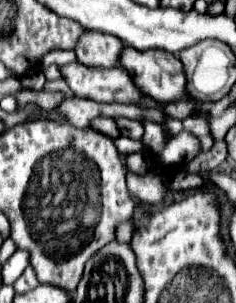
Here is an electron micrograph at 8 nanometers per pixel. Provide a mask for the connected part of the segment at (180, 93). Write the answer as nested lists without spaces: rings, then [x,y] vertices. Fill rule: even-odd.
[[[123,48],[121,66],[131,72],[143,94],[161,104],[191,100],[187,94],[187,78],[183,64],[165,50],[131,50]]]

